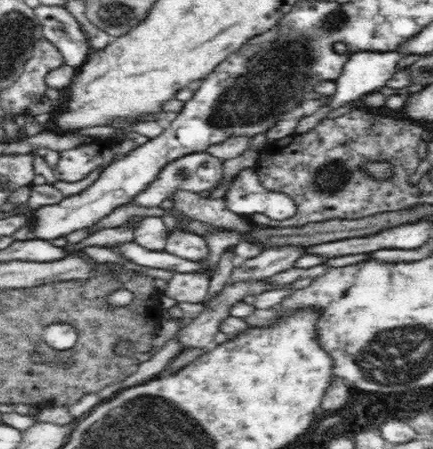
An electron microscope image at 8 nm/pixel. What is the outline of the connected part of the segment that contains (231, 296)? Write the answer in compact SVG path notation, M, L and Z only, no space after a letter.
M262 280L228 284L207 304L208 309L194 318L191 323L185 325L173 339L180 344L182 349L200 349L200 347L210 345L214 341L216 331L219 331L220 321L229 316L228 309L234 303L247 300L249 294L259 294L270 289L270 286L262 284Z

